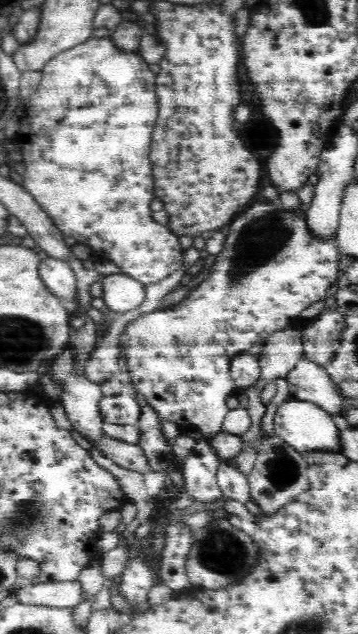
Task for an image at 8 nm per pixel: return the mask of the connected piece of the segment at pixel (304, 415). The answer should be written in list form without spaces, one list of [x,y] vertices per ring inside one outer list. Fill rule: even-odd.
[[[286,401],[277,408],[273,421],[274,435],[298,449],[302,454],[308,450],[340,451],[335,418],[322,407],[305,401]]]

